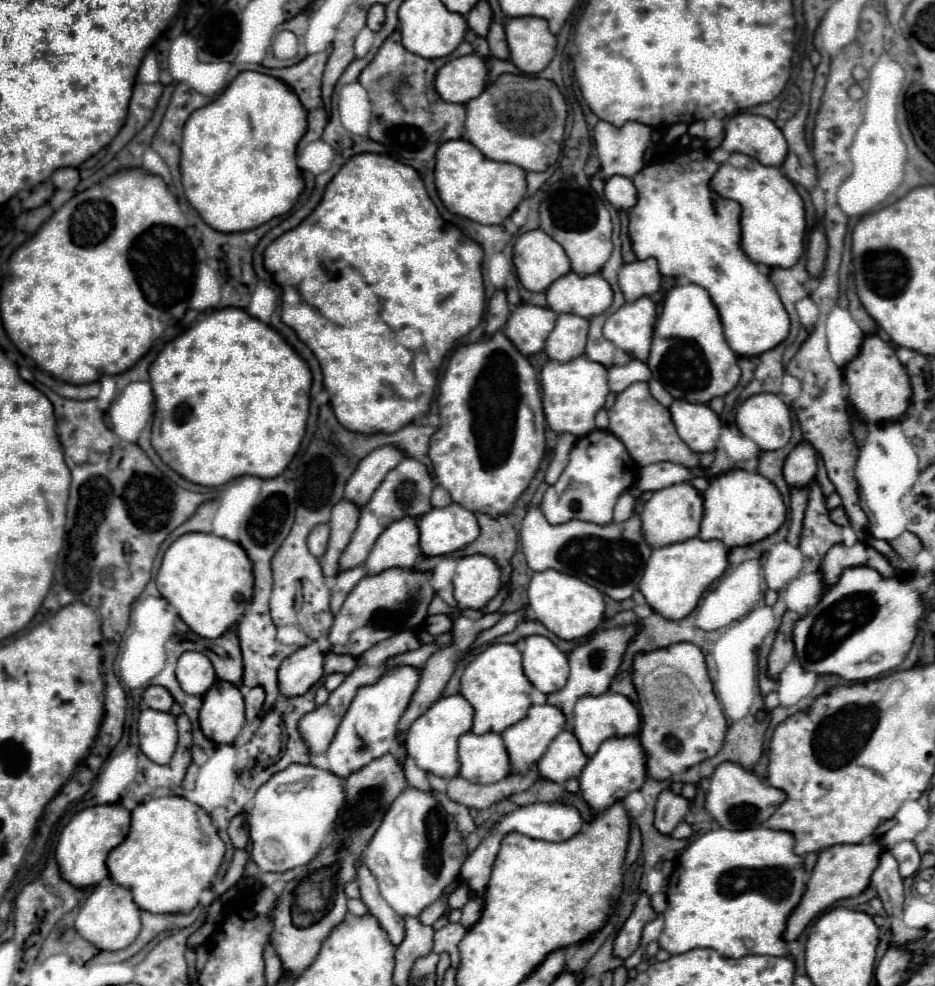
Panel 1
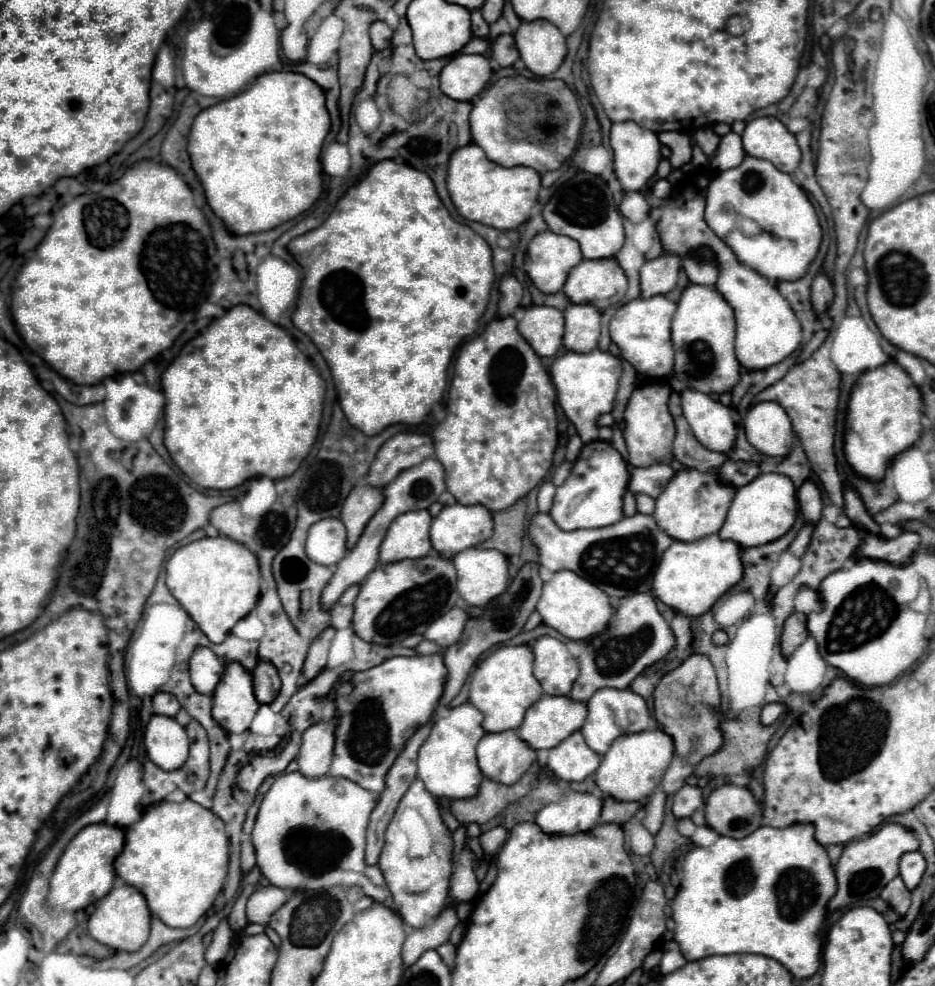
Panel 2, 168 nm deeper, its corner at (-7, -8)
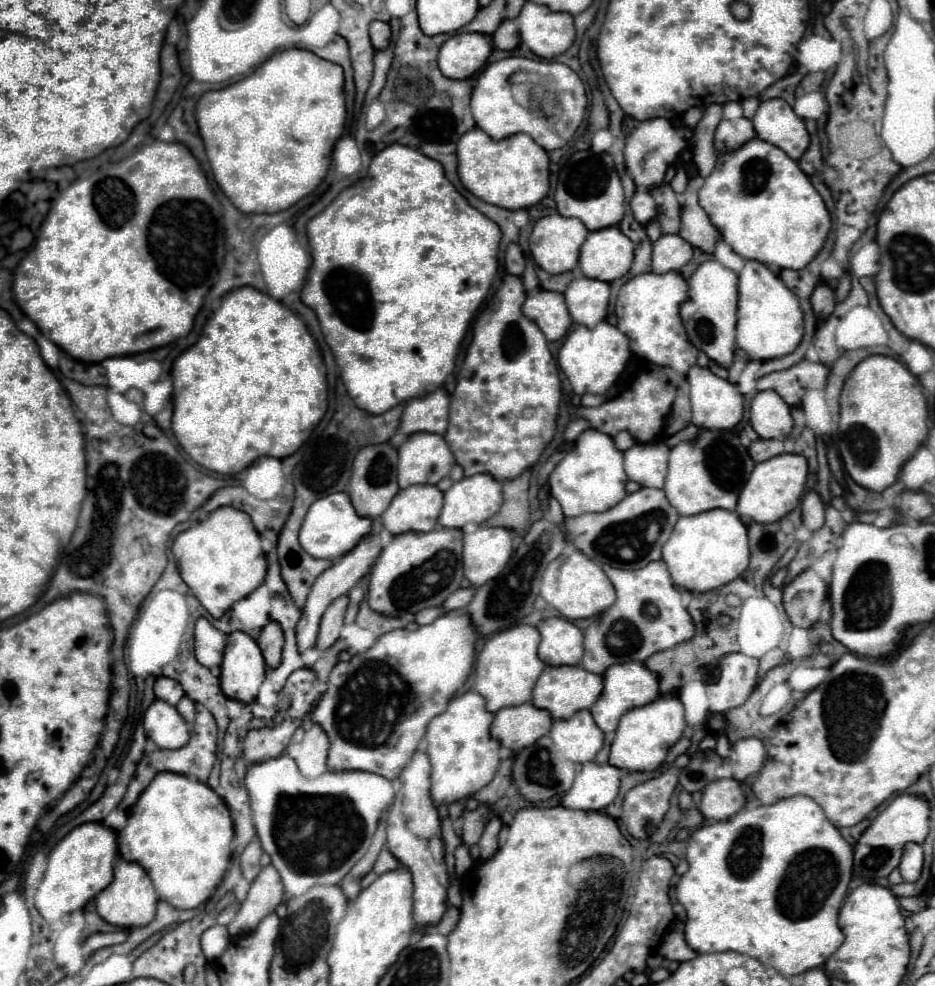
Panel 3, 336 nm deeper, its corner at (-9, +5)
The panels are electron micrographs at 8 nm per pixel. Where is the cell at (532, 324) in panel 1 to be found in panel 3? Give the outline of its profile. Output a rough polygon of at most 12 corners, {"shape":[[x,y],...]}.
{"shape":[[535,290],[523,314],[548,342],[561,340],[573,322],[559,292]]}

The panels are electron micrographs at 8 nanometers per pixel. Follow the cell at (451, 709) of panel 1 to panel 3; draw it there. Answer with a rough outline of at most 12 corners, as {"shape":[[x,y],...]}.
{"shape":[[465,692],[429,722],[435,806],[491,782],[499,742]]}

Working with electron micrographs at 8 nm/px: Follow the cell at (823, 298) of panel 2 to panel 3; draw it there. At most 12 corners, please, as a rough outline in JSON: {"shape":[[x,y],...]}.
{"shape":[[819,282],[811,294],[817,318],[827,318],[835,308],[835,294]]}

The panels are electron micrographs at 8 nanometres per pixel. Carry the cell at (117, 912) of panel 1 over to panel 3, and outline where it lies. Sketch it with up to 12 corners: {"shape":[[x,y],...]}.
{"shape":[[117,860],[113,882],[95,898],[113,926],[155,918],[157,894],[137,862]]}

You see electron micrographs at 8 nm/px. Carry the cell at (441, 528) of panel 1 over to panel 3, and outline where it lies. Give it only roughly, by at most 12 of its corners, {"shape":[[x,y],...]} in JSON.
{"shape":[[487,474],[455,482],[437,518],[443,528],[483,524],[501,508]]}

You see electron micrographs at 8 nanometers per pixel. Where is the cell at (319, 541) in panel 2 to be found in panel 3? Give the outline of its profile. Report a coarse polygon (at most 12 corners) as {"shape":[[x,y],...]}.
{"shape":[[347,494],[311,504],[299,542],[333,560],[369,534]]}

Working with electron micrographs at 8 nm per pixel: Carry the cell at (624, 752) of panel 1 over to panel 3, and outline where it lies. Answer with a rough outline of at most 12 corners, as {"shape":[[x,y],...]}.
{"shape":[[663,696],[629,710],[609,764],[655,772],[683,738],[683,704]]}

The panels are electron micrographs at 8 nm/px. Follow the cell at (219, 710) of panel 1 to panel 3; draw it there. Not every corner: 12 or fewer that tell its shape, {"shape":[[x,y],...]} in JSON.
{"shape":[[245,632],[227,636],[221,690],[253,702],[265,660]]}

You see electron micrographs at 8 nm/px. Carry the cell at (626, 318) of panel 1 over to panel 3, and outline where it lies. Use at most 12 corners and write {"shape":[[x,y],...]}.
{"shape":[[639,274],[619,290],[617,328],[631,352],[685,372],[679,304],[687,282]]}

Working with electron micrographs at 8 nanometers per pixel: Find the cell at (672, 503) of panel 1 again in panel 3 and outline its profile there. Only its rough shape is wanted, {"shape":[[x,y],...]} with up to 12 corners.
{"shape":[[733,430],[671,448],[663,490],[681,516],[733,512],[755,462]]}

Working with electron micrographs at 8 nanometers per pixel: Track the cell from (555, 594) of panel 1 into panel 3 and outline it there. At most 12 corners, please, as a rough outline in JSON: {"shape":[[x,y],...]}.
{"shape":[[569,548],[547,566],[541,596],[567,620],[615,602],[603,568]]}

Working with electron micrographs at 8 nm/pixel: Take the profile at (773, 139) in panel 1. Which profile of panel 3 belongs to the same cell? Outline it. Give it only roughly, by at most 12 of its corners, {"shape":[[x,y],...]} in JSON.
{"shape":[[781,98],[761,102],[751,122],[761,140],[799,160],[803,120]]}

